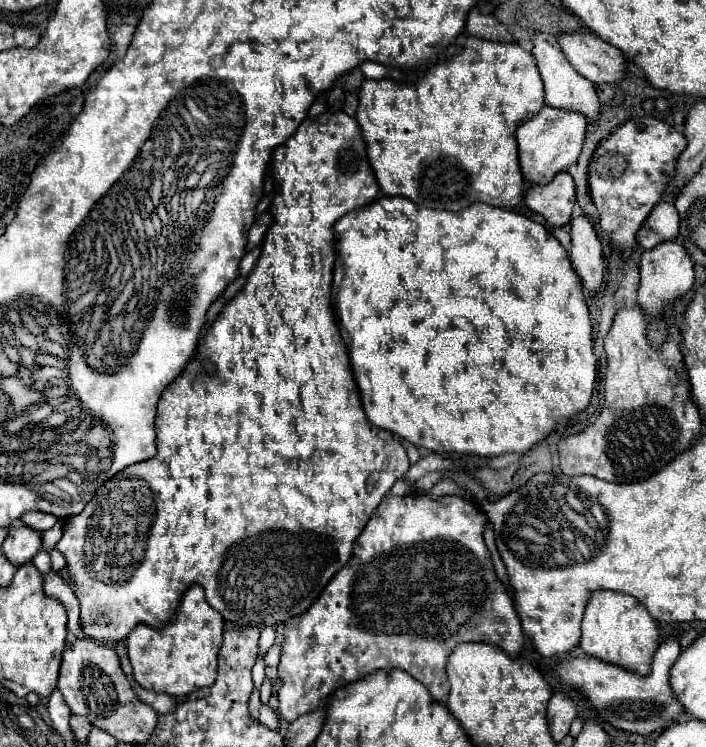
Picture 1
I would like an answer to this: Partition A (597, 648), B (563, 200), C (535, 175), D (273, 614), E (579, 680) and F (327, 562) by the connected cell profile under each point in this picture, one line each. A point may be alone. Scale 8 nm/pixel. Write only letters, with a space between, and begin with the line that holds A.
A
B
C
D F
E

